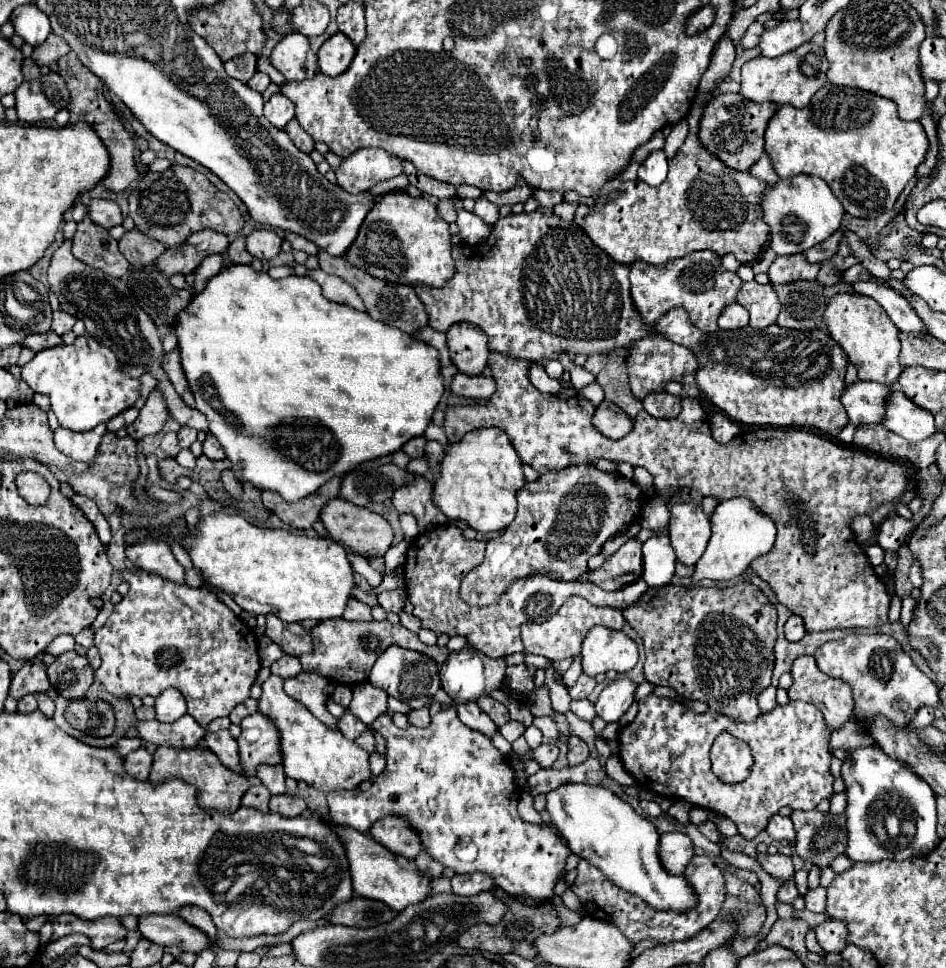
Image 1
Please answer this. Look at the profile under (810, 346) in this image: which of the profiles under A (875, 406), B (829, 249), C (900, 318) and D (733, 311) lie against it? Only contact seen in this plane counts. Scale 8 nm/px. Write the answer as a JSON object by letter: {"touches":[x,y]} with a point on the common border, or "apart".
{"A":{"touches":[844,408]},"B":"apart","C":"apart","D":{"touches":[733,329]}}

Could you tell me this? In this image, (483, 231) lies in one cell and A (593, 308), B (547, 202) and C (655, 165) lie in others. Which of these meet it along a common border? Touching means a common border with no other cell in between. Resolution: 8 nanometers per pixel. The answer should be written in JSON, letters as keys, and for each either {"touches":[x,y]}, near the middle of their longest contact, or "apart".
{"A":{"touches":[479,241]},"B":"apart","C":"apart"}

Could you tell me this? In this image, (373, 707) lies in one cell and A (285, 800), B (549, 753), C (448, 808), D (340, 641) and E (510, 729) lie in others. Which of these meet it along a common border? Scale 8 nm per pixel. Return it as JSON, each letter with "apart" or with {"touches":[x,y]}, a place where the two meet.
{"A":"apart","B":"apart","C":{"touches":[377,717]},"D":{"touches":[359,683]},"E":"apart"}

